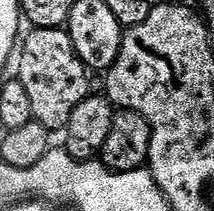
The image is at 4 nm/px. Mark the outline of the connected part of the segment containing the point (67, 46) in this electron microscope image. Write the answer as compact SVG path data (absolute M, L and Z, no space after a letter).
M35 28L30 32L32 34L27 39L26 37L22 39L21 49L17 54L17 62L19 58L17 80L25 84L29 105L33 108L32 119L52 132L62 131L69 116L73 116L73 108L77 108L77 104L81 104L81 100L89 96L87 90L89 71L87 65L77 56L73 40L67 35L66 29Z

